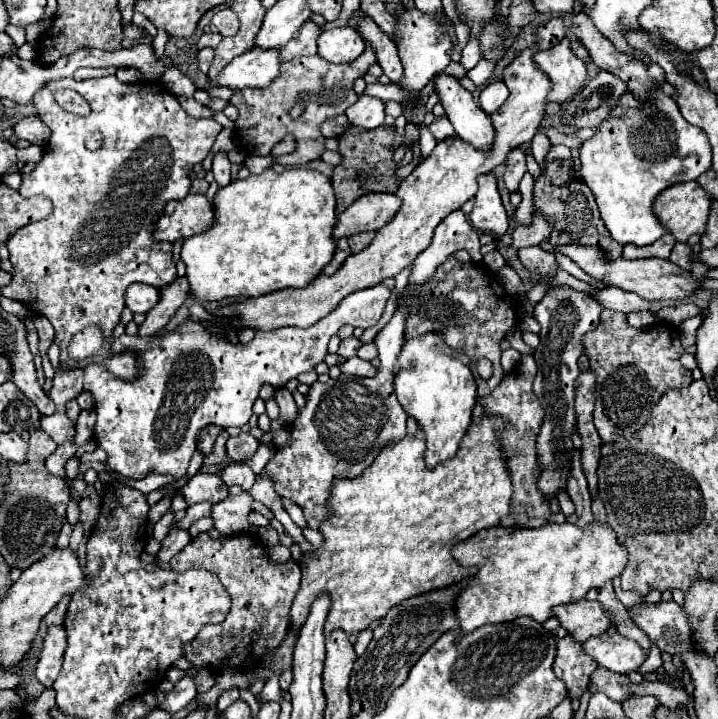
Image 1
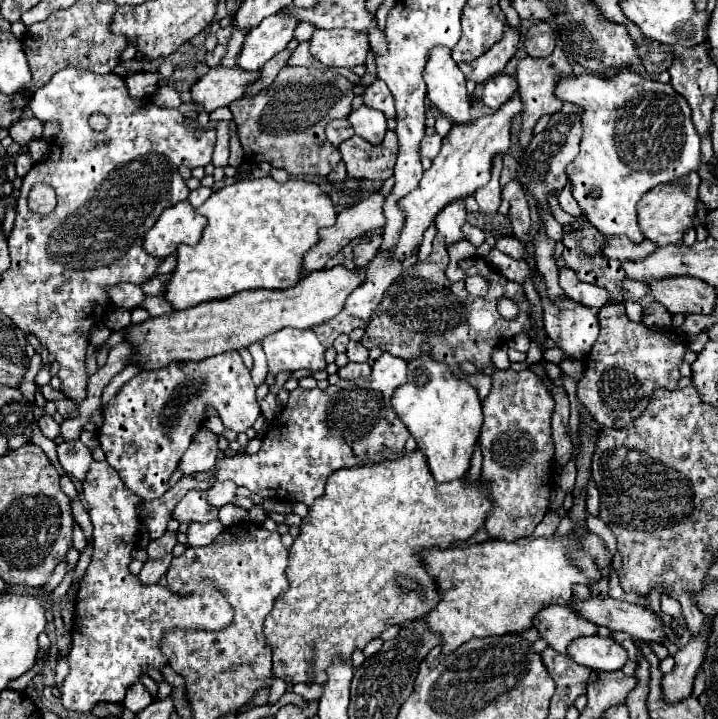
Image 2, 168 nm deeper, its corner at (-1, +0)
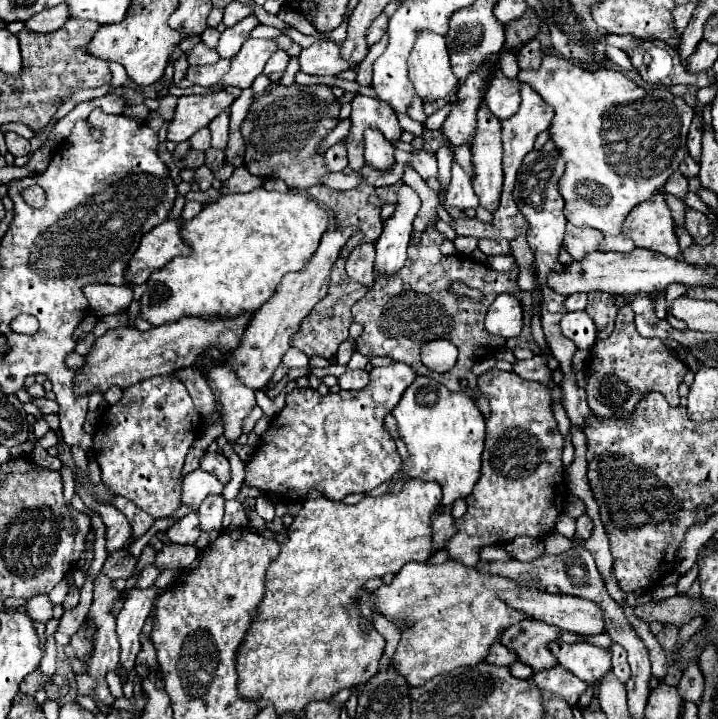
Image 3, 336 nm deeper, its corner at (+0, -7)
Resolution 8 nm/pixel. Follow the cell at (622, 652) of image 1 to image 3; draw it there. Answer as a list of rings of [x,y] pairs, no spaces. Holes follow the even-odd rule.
[[[556,641],[550,647],[554,647],[558,663],[586,683],[594,683],[612,671],[612,655],[604,647],[562,641]]]

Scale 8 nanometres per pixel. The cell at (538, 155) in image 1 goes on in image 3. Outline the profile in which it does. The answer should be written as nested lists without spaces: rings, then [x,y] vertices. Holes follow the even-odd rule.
[[[572,223],[566,225],[564,247],[568,249],[574,261],[582,261],[584,255],[598,251],[602,243],[604,243],[604,235],[600,231],[590,227],[574,227]]]

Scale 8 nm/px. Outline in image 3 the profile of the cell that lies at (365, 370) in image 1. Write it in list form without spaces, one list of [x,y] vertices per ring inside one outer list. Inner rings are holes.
[[[346,369],[344,375],[338,377],[338,385],[342,389],[364,389],[368,385],[368,371],[352,371]]]

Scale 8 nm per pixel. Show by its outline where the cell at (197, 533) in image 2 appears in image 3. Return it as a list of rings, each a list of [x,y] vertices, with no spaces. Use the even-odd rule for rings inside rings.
[[[166,545],[158,555],[156,555],[156,565],[160,569],[186,569],[192,561],[196,561],[198,549],[196,545]]]

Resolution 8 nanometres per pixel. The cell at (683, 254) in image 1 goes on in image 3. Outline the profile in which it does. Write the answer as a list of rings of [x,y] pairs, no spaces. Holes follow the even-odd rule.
[[[668,195],[666,197],[668,199],[668,203],[670,203],[670,209],[672,209],[672,215],[674,215],[674,223],[680,227],[680,229],[686,229],[684,227],[684,203],[680,201],[680,199],[676,199],[676,197],[672,197],[672,195]]]

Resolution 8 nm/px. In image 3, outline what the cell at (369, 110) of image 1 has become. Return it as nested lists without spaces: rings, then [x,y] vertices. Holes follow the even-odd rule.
[[[366,129],[364,157],[366,157],[366,163],[374,163],[374,167],[386,169],[390,167],[390,163],[394,163],[394,145],[378,129]]]

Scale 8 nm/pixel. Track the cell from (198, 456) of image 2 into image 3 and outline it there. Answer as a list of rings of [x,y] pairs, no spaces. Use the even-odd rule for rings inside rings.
[[[206,451],[200,459],[200,469],[208,471],[212,475],[218,475],[218,479],[222,479],[224,483],[230,481],[230,465],[228,465],[228,459],[222,453]]]

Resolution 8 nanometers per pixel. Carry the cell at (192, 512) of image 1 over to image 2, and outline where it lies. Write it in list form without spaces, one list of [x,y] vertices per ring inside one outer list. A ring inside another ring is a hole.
[[[165,532],[159,540],[153,540],[147,548],[147,556],[149,560],[157,560],[159,556],[165,556],[173,550],[173,546],[177,544],[177,534],[175,532]]]

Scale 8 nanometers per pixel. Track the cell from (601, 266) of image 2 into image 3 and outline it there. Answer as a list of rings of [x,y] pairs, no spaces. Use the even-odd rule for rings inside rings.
[[[604,291],[588,293],[588,307],[586,307],[586,313],[588,313],[588,315],[592,317],[592,321],[596,323],[598,339],[604,339],[606,335],[610,335],[610,331],[612,331],[612,327],[614,327],[616,313],[618,313],[616,295],[604,293]]]

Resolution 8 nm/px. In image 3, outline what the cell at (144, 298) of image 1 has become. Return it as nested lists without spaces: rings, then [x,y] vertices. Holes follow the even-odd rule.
[[[86,285],[84,295],[90,303],[90,309],[102,315],[118,315],[126,311],[132,303],[132,289],[130,287],[116,287],[116,285]]]

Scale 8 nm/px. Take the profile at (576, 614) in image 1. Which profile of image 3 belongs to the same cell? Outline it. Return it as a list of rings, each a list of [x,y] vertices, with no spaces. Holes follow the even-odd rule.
[[[524,619],[502,633],[502,645],[514,649],[518,659],[530,665],[534,671],[554,667],[556,657],[550,651],[550,643],[560,639],[562,629],[536,619]]]

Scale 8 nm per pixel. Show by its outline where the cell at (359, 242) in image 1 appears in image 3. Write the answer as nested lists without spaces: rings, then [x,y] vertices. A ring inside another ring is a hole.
[[[362,243],[350,253],[350,257],[346,261],[346,273],[354,281],[370,287],[374,283],[374,261],[375,245],[373,243]]]

